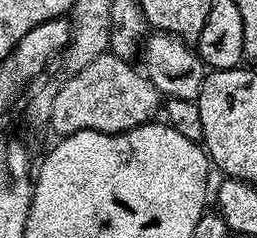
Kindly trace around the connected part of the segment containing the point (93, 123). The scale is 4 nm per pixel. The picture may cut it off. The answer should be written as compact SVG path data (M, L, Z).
M107 51L92 59L84 71L66 77L54 96L49 128L54 128L58 135L93 129L101 133L127 133L130 129L151 124L157 118L154 116L160 113L160 94L145 72L134 70L130 65L133 64L129 60Z

